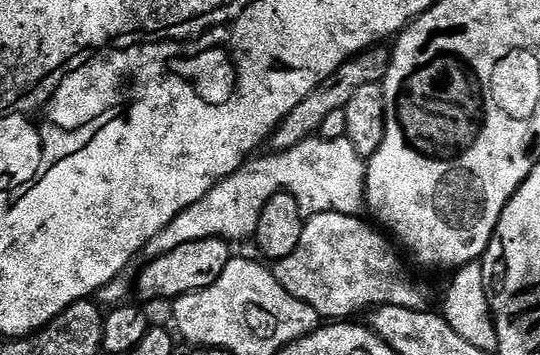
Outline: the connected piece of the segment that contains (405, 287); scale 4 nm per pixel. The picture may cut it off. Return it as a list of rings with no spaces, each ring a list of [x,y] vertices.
[[[315,214],[305,223],[299,248],[291,256],[276,259],[272,271],[291,296],[311,304],[325,320],[349,320],[356,310],[368,312],[379,306],[422,309],[426,305],[425,294],[405,271],[405,262],[396,249],[376,225],[368,226],[361,216]]]

